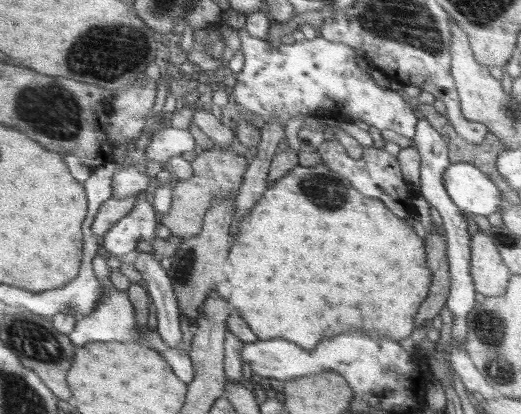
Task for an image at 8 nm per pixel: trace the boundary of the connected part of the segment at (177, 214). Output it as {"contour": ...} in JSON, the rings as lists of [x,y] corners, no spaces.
{"contour":[[[217,145],[208,150],[198,150],[190,164],[193,175],[189,179],[178,179],[172,187],[171,208],[159,218],[159,225],[165,225],[170,229],[171,235],[183,239],[192,238],[201,232],[205,213],[211,209],[213,201],[237,197],[249,168],[247,159],[240,156],[239,148],[222,148]]]}

